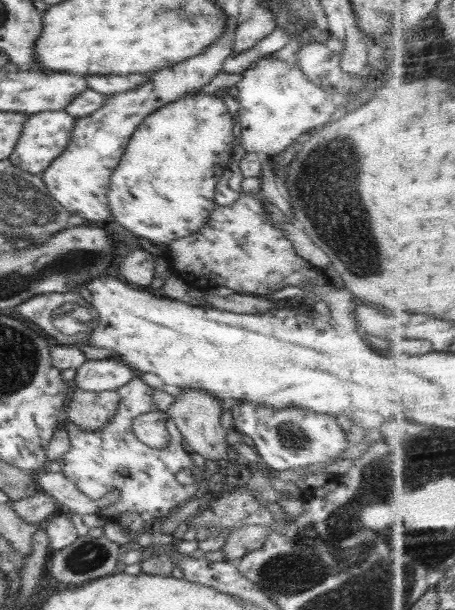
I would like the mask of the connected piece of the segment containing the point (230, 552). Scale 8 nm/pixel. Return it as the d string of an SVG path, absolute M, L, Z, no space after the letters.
M259 525L247 526L231 532L222 548L225 554L223 560L237 565L247 551L258 549L265 542L267 533L269 533L268 527Z

